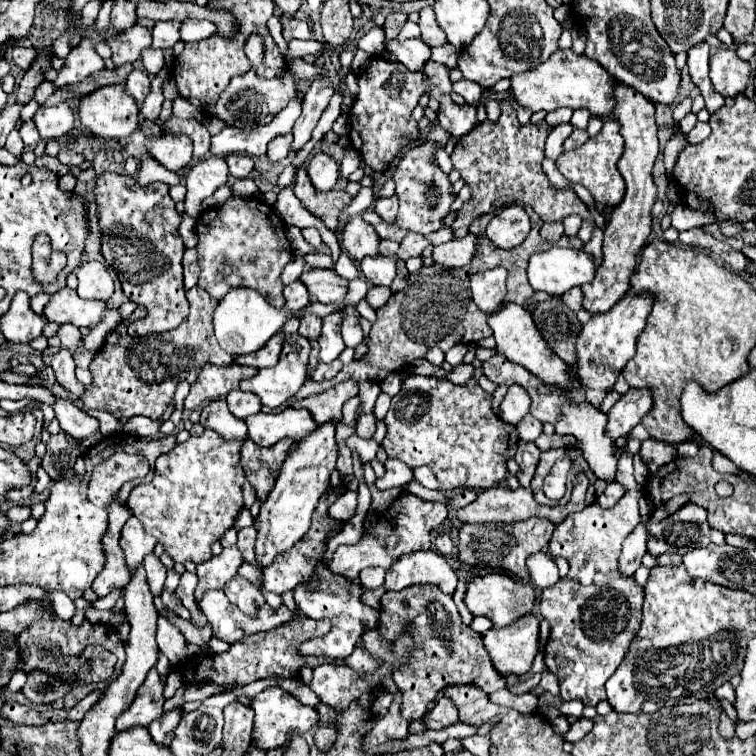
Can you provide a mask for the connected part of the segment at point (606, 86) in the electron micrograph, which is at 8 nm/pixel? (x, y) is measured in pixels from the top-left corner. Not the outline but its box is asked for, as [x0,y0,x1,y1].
[510,50,614,118]

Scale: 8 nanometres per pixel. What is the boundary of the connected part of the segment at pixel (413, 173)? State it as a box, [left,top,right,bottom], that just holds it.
[394,126,454,234]

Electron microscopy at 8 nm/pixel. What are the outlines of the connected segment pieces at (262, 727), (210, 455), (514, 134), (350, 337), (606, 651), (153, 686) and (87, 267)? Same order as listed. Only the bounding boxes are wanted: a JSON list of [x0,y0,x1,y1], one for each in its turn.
[[252,688,318,750],[128,430,244,562],[450,102,592,230],[340,314,364,348],[540,450,642,706],[116,668,164,732],[76,262,114,300]]

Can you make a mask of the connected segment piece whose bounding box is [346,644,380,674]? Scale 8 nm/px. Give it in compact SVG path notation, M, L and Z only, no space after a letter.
M362 644L346 658L346 664L348 666L352 666L354 670L358 670L358 672L376 672L376 668L380 666L380 662L378 660L374 660L364 648L362 648Z

